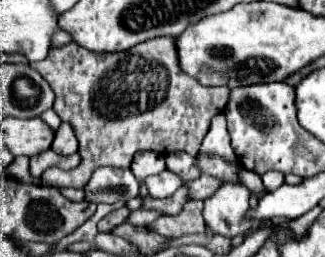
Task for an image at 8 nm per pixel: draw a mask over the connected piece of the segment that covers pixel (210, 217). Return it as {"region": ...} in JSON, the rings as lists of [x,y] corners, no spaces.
{"region":[[[224,182],[224,186],[208,200],[204,200],[204,220],[214,234],[234,238],[262,228],[264,221],[246,220],[250,192],[242,184]]]}

